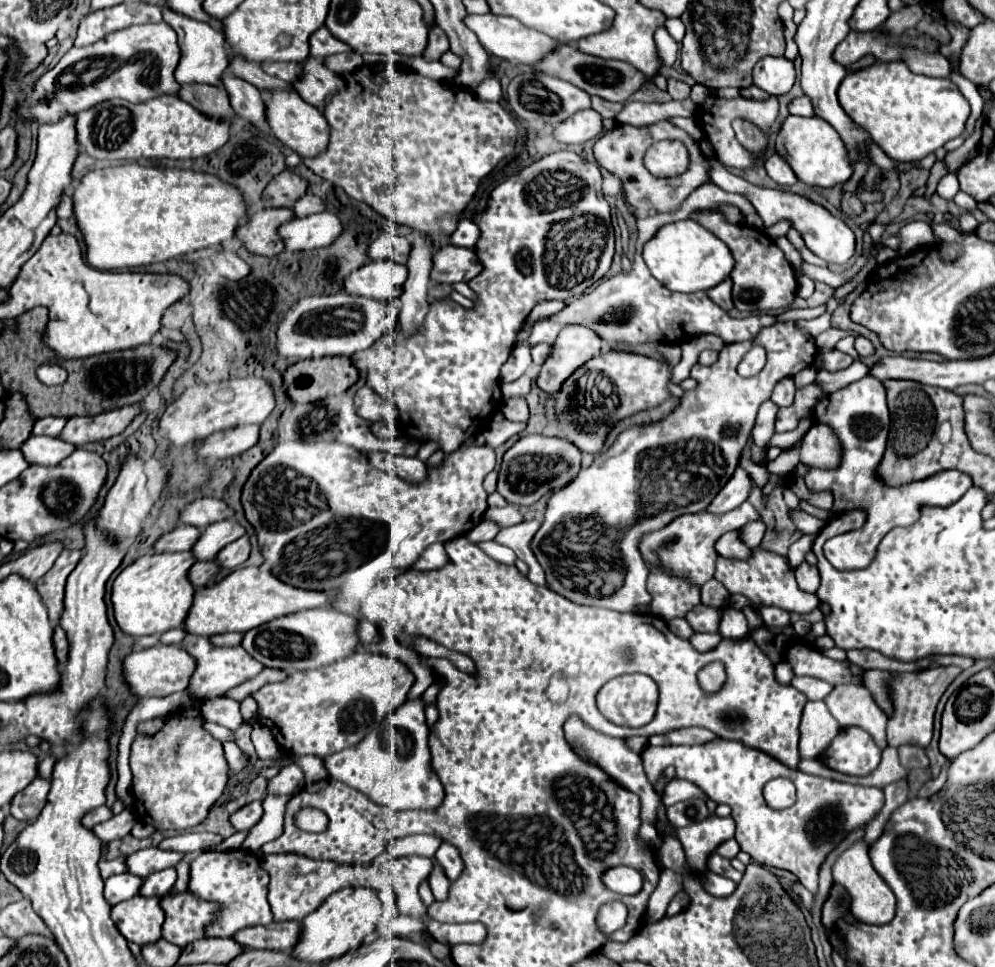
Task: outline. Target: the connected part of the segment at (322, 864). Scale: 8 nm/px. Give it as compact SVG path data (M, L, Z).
M266 855L262 867L270 873L268 901L272 907L274 921L302 921L306 915L316 911L334 891L344 887L382 887L382 871L376 865L338 865L334 861L312 861L302 855Z

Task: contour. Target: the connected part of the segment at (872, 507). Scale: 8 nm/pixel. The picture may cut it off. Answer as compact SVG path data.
M870 375L818 401L812 419L814 423L832 427L832 431L840 441L842 457L836 469L810 467L808 473L804 475L806 487L810 491L832 491L834 513L844 513L854 509L866 511L866 523L862 529L858 529L856 533L835 536L824 544L825 557L836 569L868 567L874 559L878 543L890 529L908 527L914 521L918 521L922 507L948 507L956 503L972 487L970 477L960 471L942 471L920 483L904 485L898 489L882 485L882 481L876 475L876 469L886 449L890 413L886 407L884 385Z

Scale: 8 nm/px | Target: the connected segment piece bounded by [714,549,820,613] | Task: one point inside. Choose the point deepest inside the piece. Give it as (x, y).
(766, 579)

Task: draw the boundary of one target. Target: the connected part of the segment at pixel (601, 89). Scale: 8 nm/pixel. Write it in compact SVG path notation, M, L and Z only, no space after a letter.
M562 45L560 49L548 53L548 57L542 59L536 67L548 75L560 75L564 81L570 81L572 85L580 87L588 95L598 95L606 101L618 101L618 103L628 101L646 83L646 77L638 69L634 69L630 63L606 61L592 55L584 55L572 45Z

